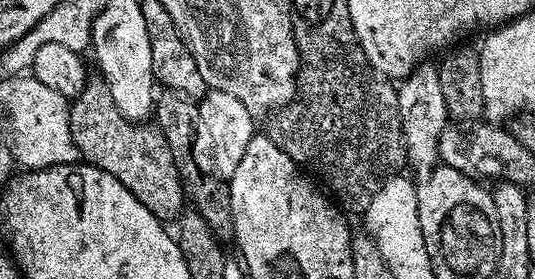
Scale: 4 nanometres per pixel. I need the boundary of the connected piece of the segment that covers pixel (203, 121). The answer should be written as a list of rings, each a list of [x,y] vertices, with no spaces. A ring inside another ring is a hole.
[[[216,89],[207,90],[199,100],[198,112],[200,119],[197,122],[196,141],[193,142],[195,160],[204,173],[229,181],[244,157],[244,150],[248,149],[248,142],[256,134],[256,119],[242,101],[238,101],[230,93]]]

